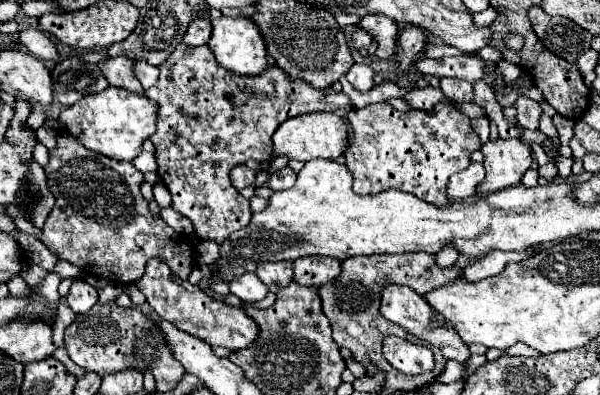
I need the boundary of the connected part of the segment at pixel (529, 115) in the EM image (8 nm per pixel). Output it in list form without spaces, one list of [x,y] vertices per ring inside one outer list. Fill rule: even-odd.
[[[519,96],[515,102],[515,108],[517,108],[517,120],[523,128],[529,128],[529,130],[539,128],[541,106],[535,100],[531,100],[527,96]]]

